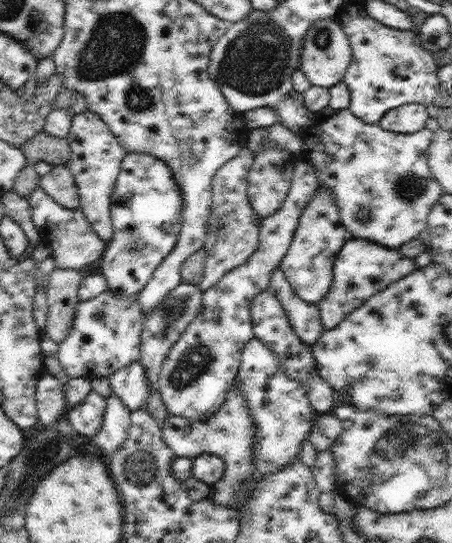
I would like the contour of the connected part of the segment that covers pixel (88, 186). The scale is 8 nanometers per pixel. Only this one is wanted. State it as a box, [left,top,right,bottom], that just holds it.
[66,110,128,242]

